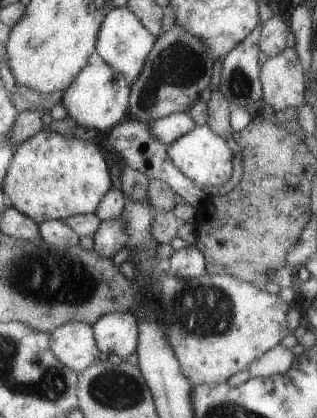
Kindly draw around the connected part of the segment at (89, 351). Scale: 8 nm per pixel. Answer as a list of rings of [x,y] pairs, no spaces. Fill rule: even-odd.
[[[80,321],[70,322],[52,333],[52,348],[66,366],[81,373],[93,366],[101,354],[94,325]]]

